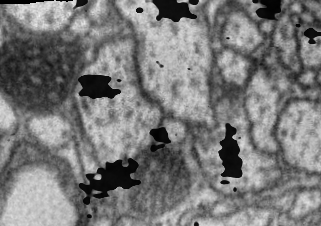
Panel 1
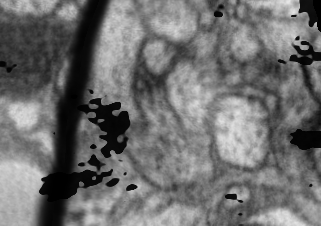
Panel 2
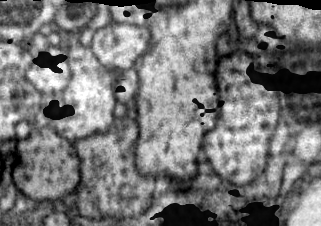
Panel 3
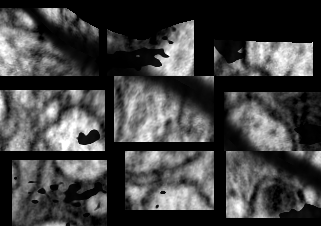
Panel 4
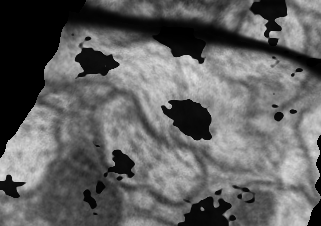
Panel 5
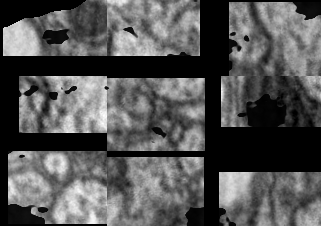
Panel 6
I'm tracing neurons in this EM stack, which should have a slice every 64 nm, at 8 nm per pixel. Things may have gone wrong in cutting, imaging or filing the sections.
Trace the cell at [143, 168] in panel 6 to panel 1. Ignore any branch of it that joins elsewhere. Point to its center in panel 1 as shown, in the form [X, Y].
[271, 86]

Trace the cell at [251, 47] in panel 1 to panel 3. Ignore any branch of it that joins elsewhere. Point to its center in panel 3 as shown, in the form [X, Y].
[131, 41]

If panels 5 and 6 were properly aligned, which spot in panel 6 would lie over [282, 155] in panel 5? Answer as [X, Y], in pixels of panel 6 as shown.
[131, 8]

